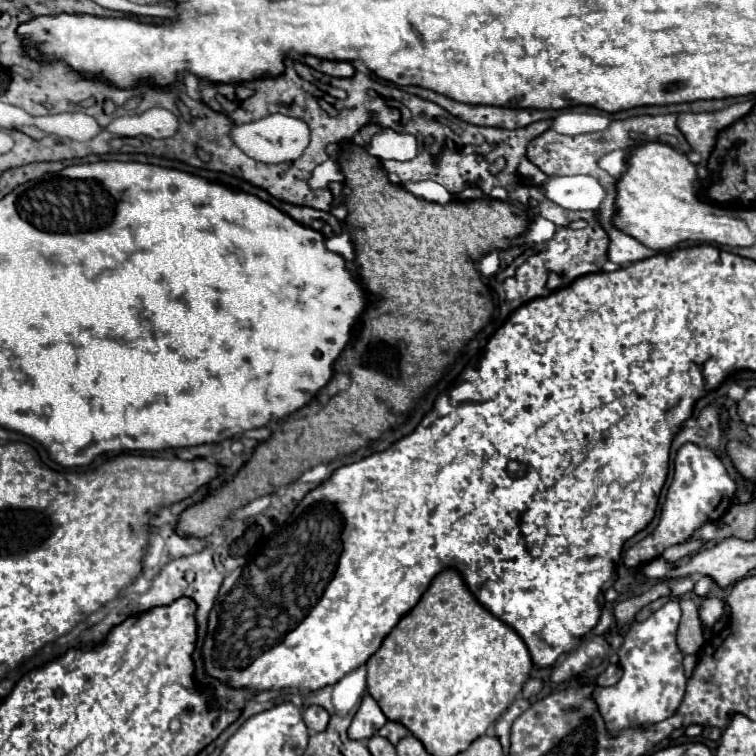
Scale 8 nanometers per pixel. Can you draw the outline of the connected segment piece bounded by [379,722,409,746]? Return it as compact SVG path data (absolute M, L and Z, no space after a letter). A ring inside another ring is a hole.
M387 722L381 730L379 730L379 736L383 736L383 738L387 738L389 742L393 742L393 746L401 740L401 738L405 738L409 734L409 730L405 728L405 726L401 726L401 724L397 724L397 722Z

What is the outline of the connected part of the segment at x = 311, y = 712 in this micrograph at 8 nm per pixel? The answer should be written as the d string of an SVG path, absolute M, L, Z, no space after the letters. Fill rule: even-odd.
M311 706L303 712L303 720L311 732L321 732L329 724L329 714L319 706Z

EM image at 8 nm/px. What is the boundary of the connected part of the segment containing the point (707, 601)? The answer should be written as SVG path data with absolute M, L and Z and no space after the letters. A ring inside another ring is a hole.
M707 596L698 607L699 619L702 625L713 626L723 613L723 602L719 598Z

